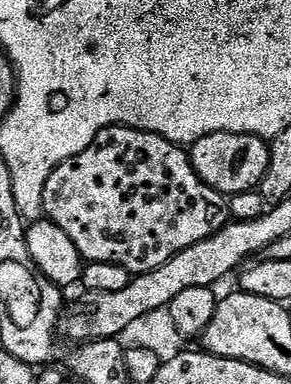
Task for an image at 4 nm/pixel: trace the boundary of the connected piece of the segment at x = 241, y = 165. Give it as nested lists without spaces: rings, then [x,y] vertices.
[[[228,131],[209,133],[209,137],[201,137],[201,141],[190,144],[189,154],[197,177],[201,177],[205,185],[219,191],[224,197],[230,197],[258,188],[265,177],[265,169],[269,169],[271,144],[260,135],[229,133]]]

